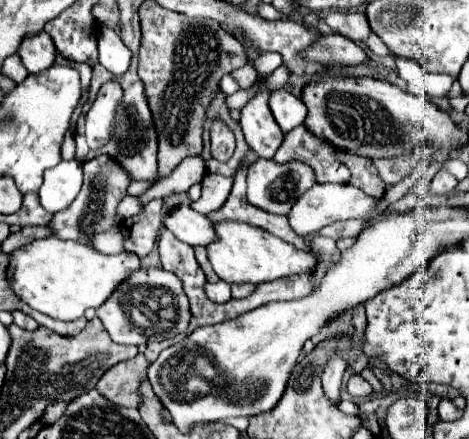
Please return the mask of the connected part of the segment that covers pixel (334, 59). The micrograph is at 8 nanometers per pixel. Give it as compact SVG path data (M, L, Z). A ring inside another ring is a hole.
M324 35L316 41L308 51L306 57L320 63L338 63L338 65L360 65L368 63L370 57L364 49L360 49L354 41L342 35Z

